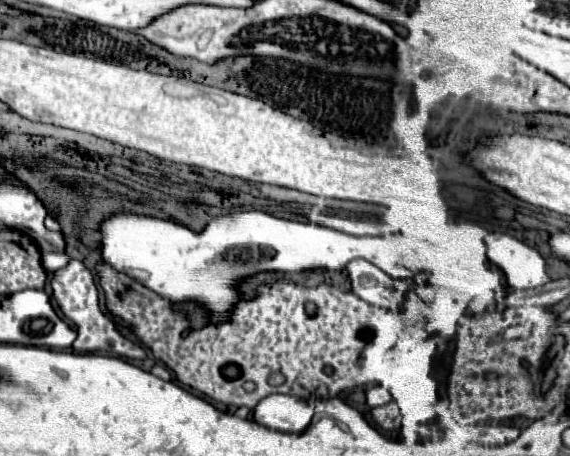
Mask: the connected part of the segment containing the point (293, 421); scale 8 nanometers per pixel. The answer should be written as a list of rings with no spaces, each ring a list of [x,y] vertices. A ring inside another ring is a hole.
[[[267,395],[253,409],[253,421],[281,433],[301,433],[313,417],[313,407],[293,395]]]

